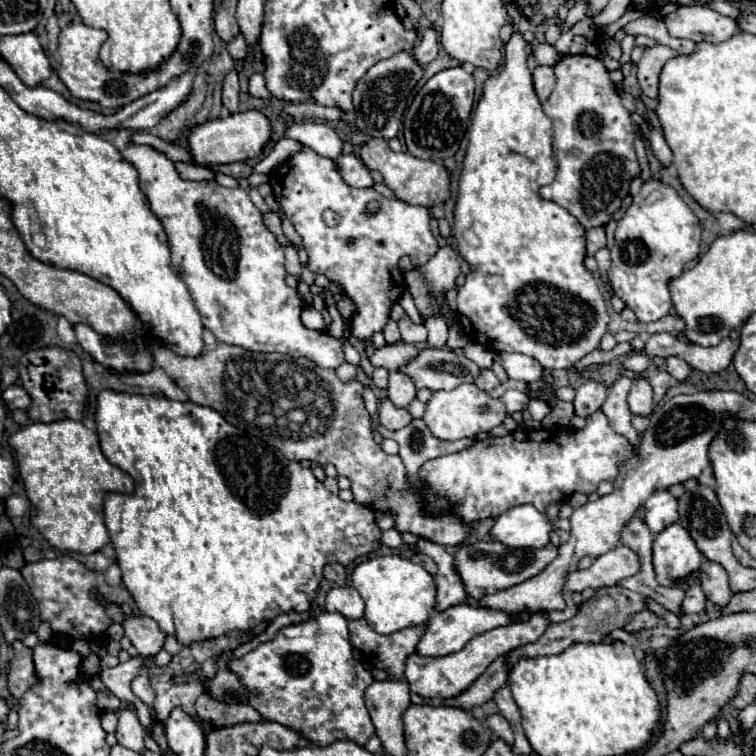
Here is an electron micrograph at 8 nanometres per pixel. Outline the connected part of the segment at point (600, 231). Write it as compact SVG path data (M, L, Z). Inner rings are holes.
M596 227L596 229L586 231L586 243L588 243L588 255L594 255L598 249L606 247L604 227Z

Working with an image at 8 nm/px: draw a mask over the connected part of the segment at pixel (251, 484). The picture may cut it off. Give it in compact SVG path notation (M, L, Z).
M104 389L98 395L96 405L96 431L100 437L100 447L106 459L132 475L136 489L132 495L124 493L106 493L104 497L104 515L106 527L112 539L112 545L118 555L118 565L122 569L122 581L126 589L132 593L138 609L142 615L152 617L158 621L160 629L166 635L174 635L182 645L192 645L200 639L220 637L228 631L248 631L250 627L272 621L280 613L286 611L306 611L310 609L310 601L314 599L322 569L328 563L342 563L348 565L356 557L368 555L368 551L380 547L380 529L374 523L374 513L366 507L356 503L346 503L338 495L330 493L312 473L312 469L302 467L298 461L288 461L280 451L262 445L262 439L242 433L238 427L230 425L218 411L206 405L196 405L192 401L172 401L160 395L132 395L132 393L118 393L112 389Z

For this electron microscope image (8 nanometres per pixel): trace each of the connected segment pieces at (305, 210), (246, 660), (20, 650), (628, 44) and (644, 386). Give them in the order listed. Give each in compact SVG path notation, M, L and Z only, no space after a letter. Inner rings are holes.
M308 147L270 173L270 185L286 217L292 219L296 231L304 239L304 247L310 255L310 271L336 281L344 295L354 301L356 313L352 317L352 333L362 341L370 341L374 331L384 329L392 303L396 303L404 291L402 275L398 273L400 257L408 255L412 263L426 263L426 259L438 251L438 243L428 225L430 211L400 199L386 199L374 189L354 189L346 185L334 161L320 157ZM372 199L380 201L382 209L376 215L366 215L366 205ZM326 209L340 213L342 221L336 227L324 223L322 211ZM346 239L354 239L354 245L346 245Z
M324 611L304 623L282 627L272 641L260 643L256 649L248 651L242 657L232 657L228 661L228 667L240 677L242 685L250 693L250 705L264 719L282 723L312 743L330 745L338 739L350 739L358 745L366 745L366 741L374 735L374 725L364 705L364 691L374 679L354 659L348 637L348 621L340 613Z
M22 641L12 643L12 661L8 671L8 689L12 697L20 699L28 687L32 687L38 679L34 673L34 661L32 661L32 649L24 647Z
M626 35L622 41L620 41L620 47L622 47L622 57L618 59L620 65L626 65L630 61L630 53L634 49L634 37L632 35Z
M634 377L632 379L632 389L628 393L628 405L630 411L636 415L650 415L654 401L652 401L652 387L648 379L644 377Z

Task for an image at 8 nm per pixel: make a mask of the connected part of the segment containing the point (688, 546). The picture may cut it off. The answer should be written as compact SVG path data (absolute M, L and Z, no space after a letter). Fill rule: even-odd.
M672 523L654 537L654 571L664 587L672 587L674 581L684 581L698 571L702 559L690 533L680 523Z

